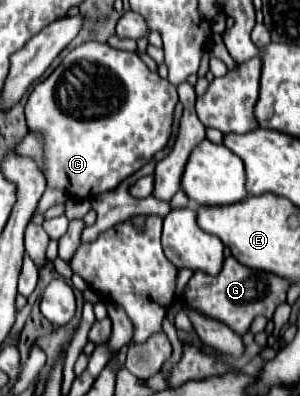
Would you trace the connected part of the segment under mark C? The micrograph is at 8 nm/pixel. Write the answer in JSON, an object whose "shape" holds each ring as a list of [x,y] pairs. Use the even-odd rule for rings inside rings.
{"shape":[[[99,42],[77,46],[49,78],[33,88],[25,104],[29,130],[43,138],[47,186],[61,190],[75,200],[93,200],[103,192],[115,190],[167,144],[177,100],[177,88],[151,72],[135,52],[115,50]]]}

